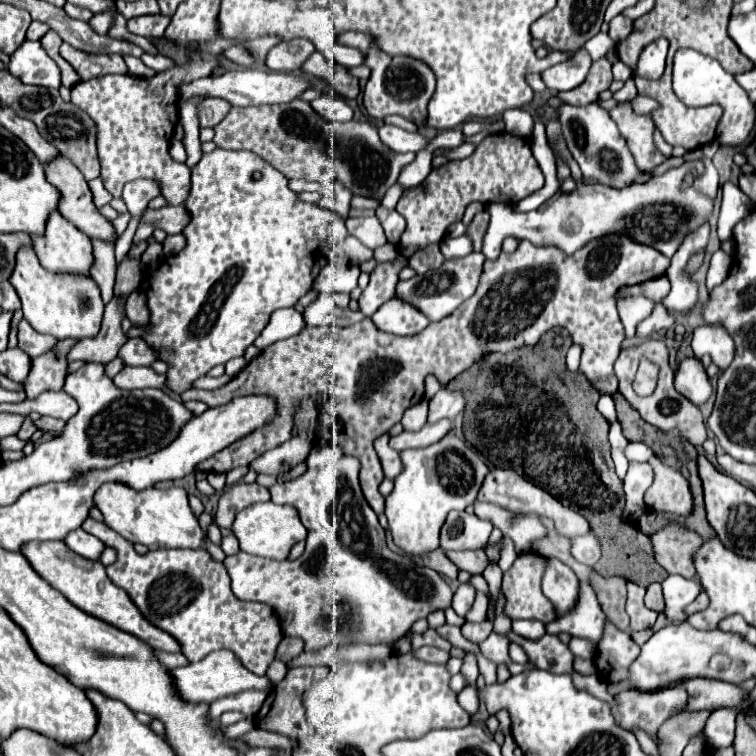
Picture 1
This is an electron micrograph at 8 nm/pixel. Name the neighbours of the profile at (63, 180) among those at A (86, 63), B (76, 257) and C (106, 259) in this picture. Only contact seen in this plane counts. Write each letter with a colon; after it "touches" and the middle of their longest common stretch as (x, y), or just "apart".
A: apart
B: touches (73, 223)
C: touches (103, 239)

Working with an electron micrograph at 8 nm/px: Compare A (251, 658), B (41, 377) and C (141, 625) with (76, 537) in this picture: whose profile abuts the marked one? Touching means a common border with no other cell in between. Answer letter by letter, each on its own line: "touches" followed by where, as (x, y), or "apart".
A: touches (95, 536)
B: apart
C: touches (79, 553)

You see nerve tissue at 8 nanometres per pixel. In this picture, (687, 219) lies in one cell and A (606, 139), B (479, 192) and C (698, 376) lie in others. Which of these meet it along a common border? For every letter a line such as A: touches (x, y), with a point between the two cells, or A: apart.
A: touches (620, 187)
B: touches (499, 203)
C: apart

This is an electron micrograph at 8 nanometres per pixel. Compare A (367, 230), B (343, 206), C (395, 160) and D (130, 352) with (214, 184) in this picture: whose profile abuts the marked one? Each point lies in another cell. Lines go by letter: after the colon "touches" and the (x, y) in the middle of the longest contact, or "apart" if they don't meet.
A: touches (346, 227)
B: touches (330, 210)
C: touches (259, 157)
D: touches (149, 347)

